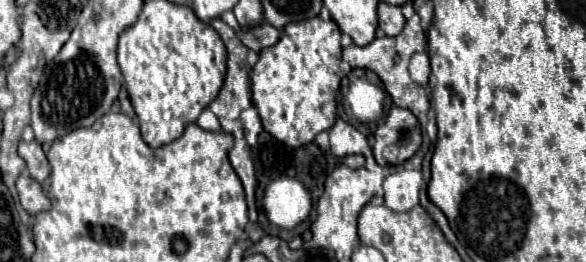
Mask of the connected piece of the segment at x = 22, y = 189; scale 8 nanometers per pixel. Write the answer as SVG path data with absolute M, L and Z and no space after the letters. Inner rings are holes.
M22 174L18 178L16 190L18 190L18 196L20 196L20 204L28 214L36 216L38 212L50 210L48 196L42 192L42 186L36 180L30 178L30 174Z

